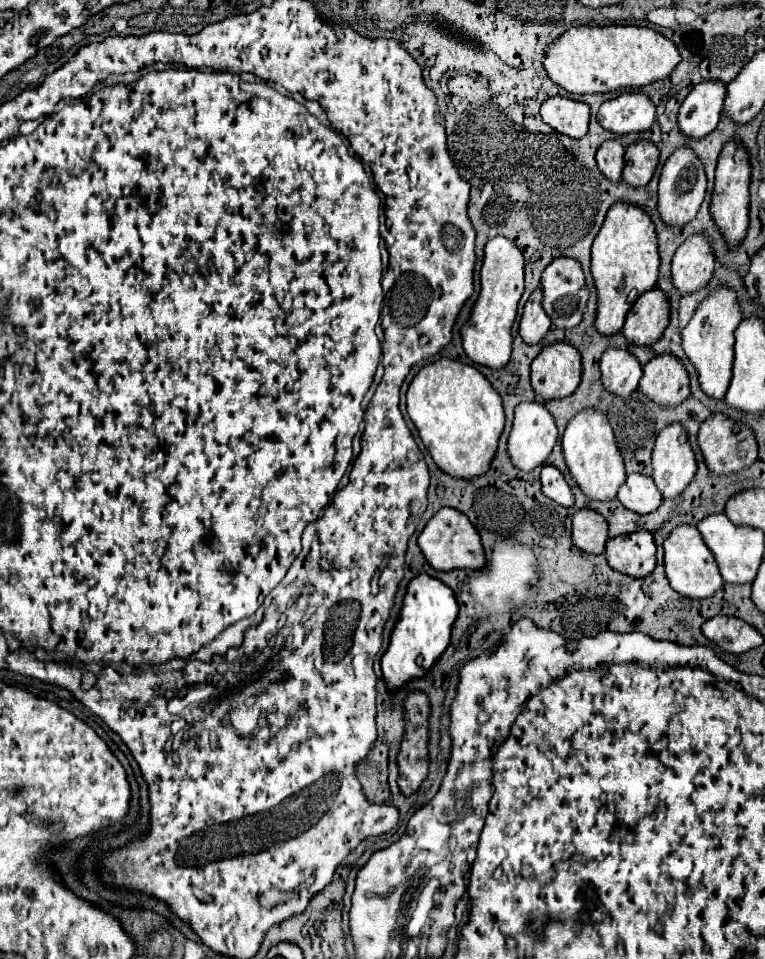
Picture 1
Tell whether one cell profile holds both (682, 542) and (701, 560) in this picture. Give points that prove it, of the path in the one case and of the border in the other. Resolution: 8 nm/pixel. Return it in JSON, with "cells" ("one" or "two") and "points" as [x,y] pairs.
{"cells":"one","points":[[690,553]]}

